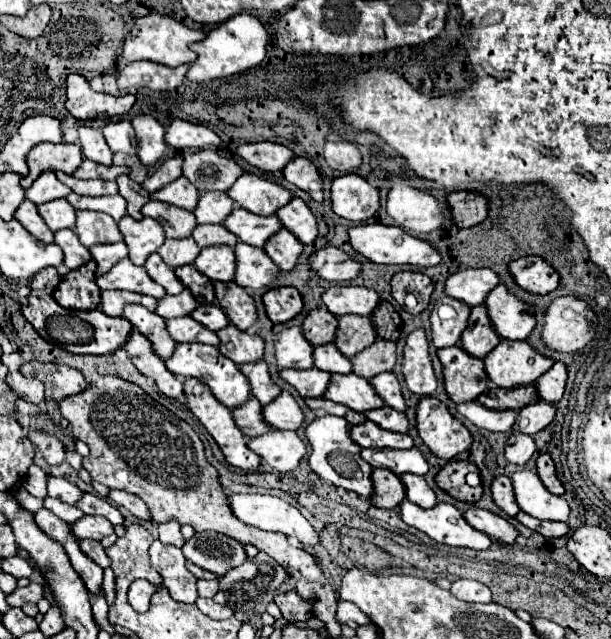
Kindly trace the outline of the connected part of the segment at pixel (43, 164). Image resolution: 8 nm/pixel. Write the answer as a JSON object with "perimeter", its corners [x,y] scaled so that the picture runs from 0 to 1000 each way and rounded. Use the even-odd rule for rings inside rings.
{"perimeter":[[[110,222],[61,225],[44,244],[47,272],[34,282],[34,291],[47,294],[70,269],[119,272],[133,254],[136,254],[136,241],[129,225],[110,225]]]}

